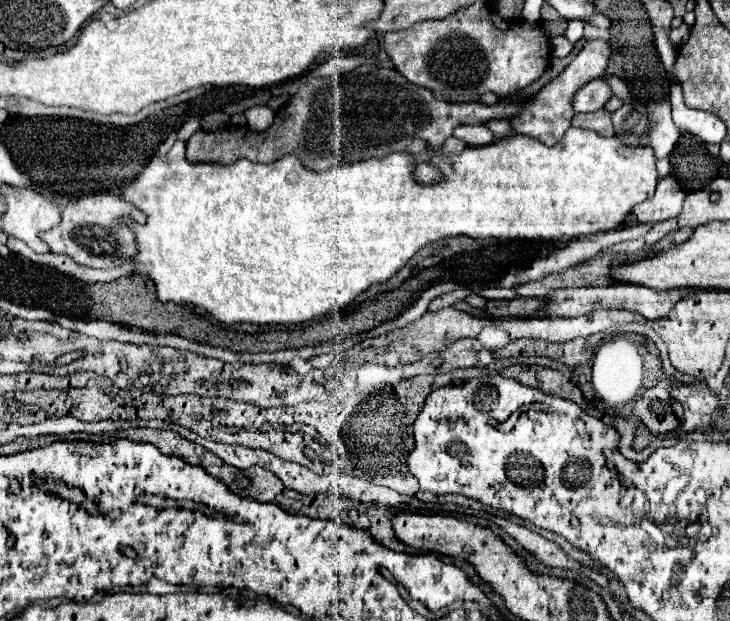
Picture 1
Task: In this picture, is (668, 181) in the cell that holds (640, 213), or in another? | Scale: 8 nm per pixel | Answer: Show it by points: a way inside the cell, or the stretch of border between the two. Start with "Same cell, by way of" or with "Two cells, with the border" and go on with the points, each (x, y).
Same cell, by way of (643, 215)

